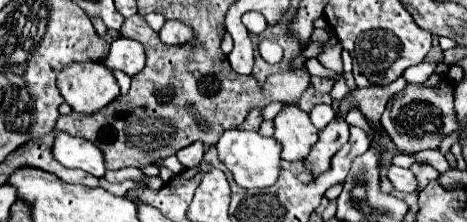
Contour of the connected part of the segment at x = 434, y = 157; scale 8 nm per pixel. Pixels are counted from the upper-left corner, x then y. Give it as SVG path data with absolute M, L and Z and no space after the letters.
M426 150L426 152L418 152L418 154L414 154L414 156L420 158L420 160L424 160L424 162L428 162L428 164L434 166L438 172L446 172L446 170L450 168L440 150Z

